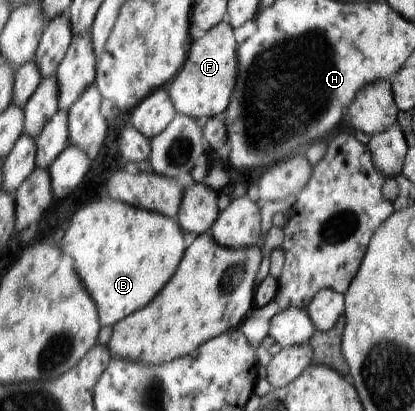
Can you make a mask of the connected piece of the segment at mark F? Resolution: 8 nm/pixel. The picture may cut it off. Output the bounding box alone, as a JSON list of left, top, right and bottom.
[168,21,239,118]

